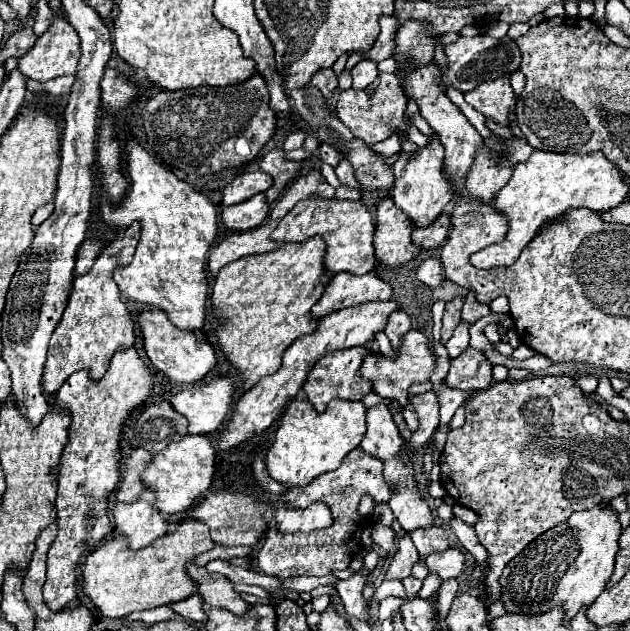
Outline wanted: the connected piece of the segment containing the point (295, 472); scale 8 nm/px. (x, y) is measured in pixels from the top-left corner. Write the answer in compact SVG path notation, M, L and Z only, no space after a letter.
M307 399L291 401L267 451L267 471L283 487L305 487L317 475L333 471L343 457L359 447L365 435L365 405L361 401L331 401L325 413L317 413Z

